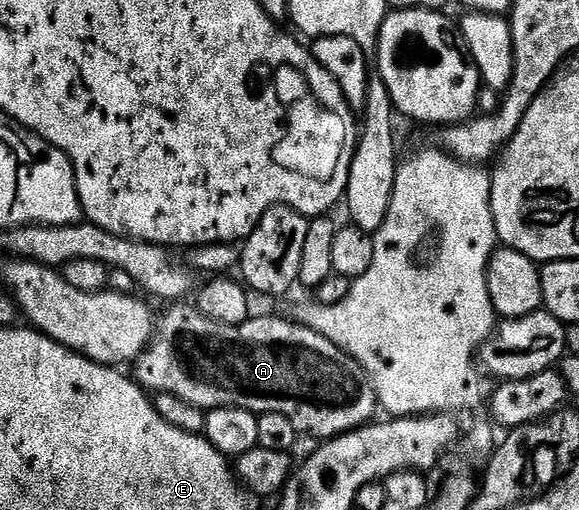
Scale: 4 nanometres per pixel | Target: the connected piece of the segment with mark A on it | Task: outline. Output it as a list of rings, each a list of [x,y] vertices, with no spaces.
[[[187,304],[168,305],[171,307],[163,315],[161,313],[158,315],[155,333],[151,336],[151,343],[144,348],[142,354],[133,363],[133,369],[135,369],[133,377],[144,390],[155,394],[169,392],[173,396],[181,396],[181,400],[185,400],[205,412],[213,408],[225,408],[226,406],[252,410],[257,415],[265,412],[281,412],[281,416],[289,416],[289,420],[293,420],[293,428],[297,433],[301,436],[312,434],[313,437],[319,438],[315,440],[326,440],[336,438],[338,434],[348,434],[350,430],[358,430],[360,426],[368,425],[376,417],[377,399],[375,389],[372,388],[371,381],[367,378],[365,371],[355,363],[355,359],[346,350],[337,348],[337,344],[333,344],[325,336],[310,330],[308,326],[302,325],[295,320],[286,322],[283,318],[255,318],[255,316],[248,317],[247,321],[242,322],[239,326],[226,326],[220,322],[209,320],[194,305],[183,305]]]

